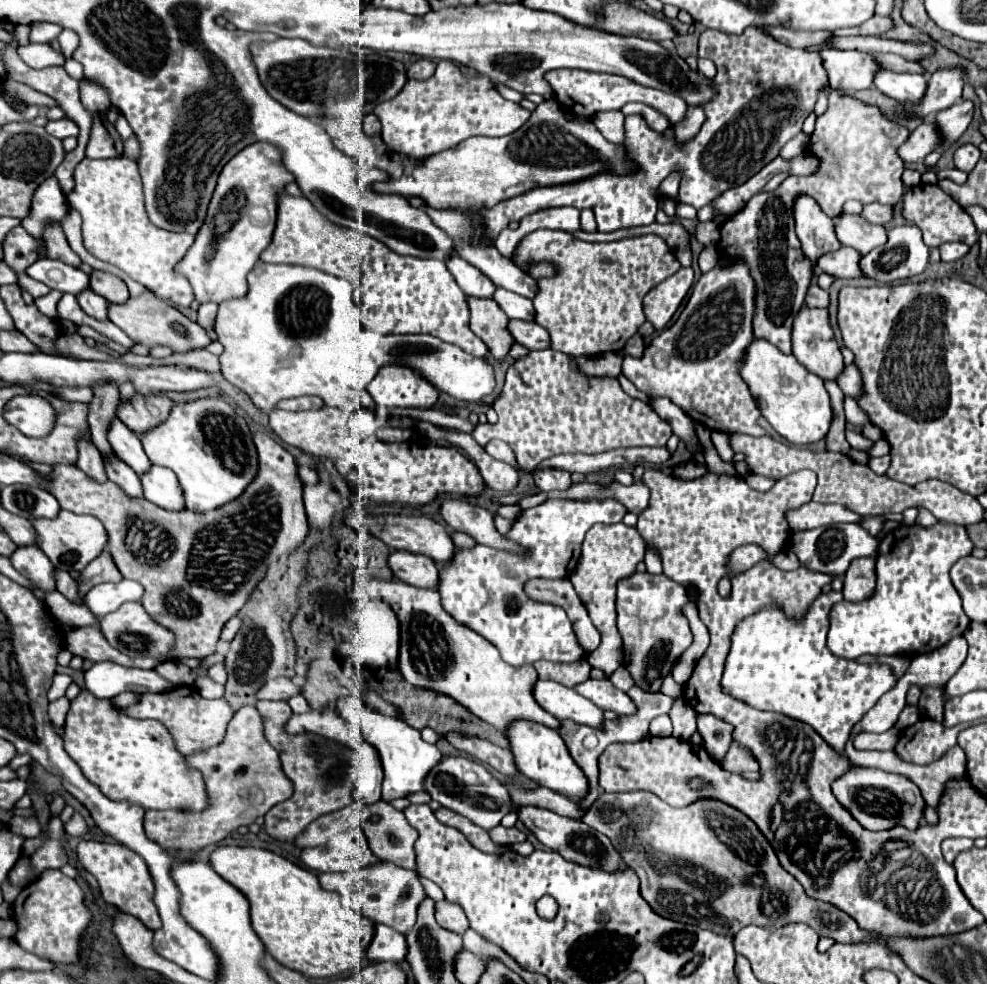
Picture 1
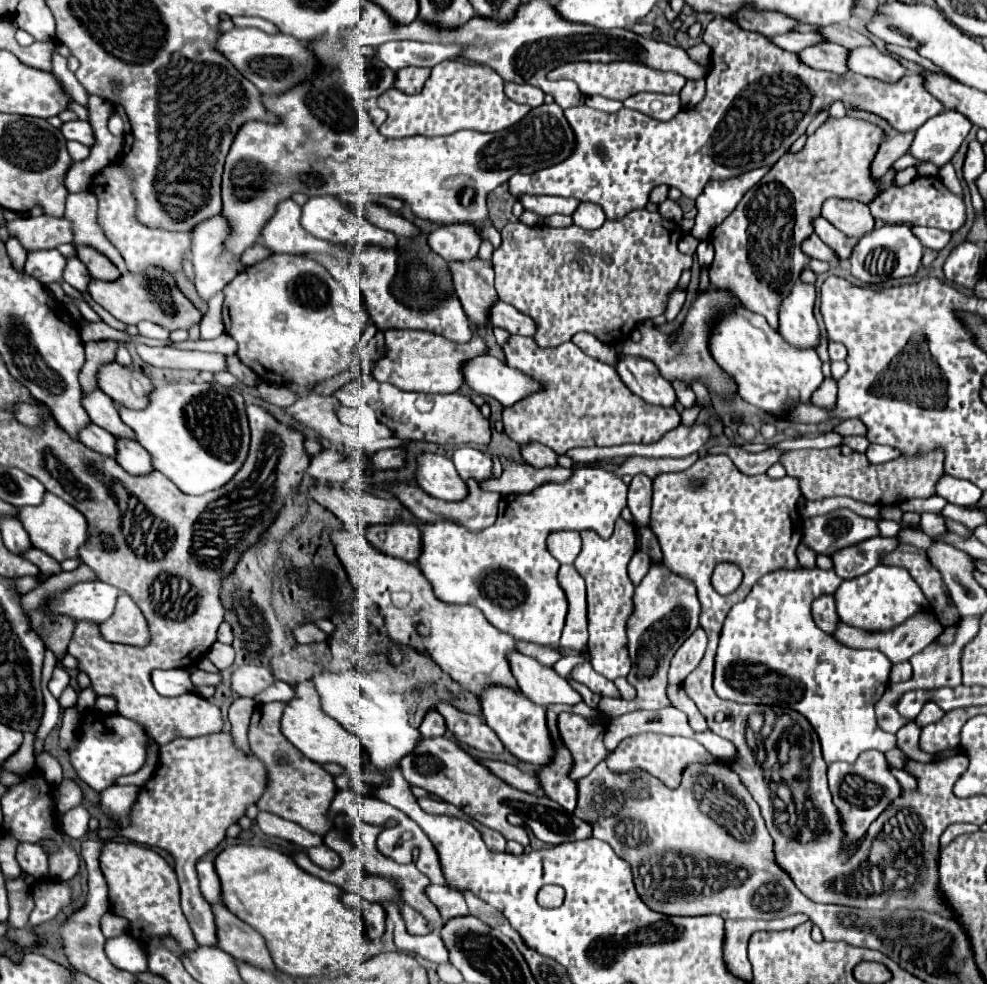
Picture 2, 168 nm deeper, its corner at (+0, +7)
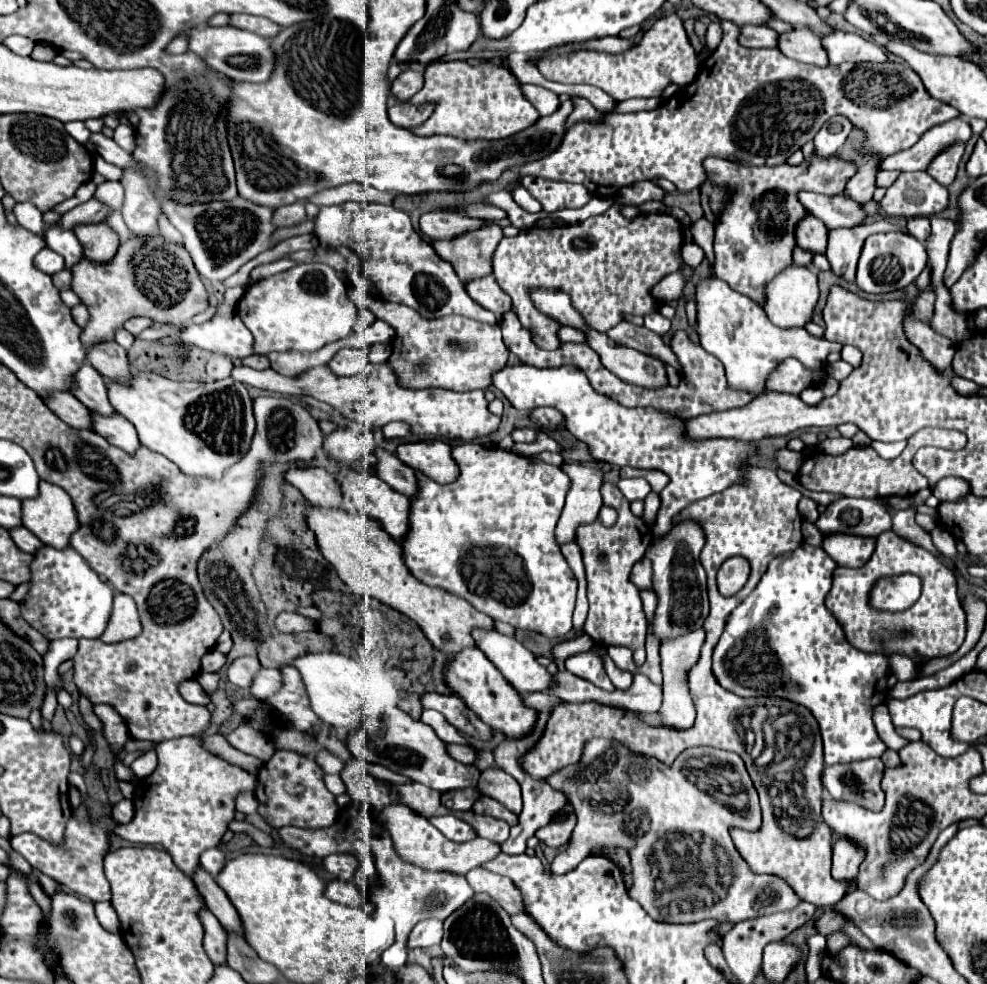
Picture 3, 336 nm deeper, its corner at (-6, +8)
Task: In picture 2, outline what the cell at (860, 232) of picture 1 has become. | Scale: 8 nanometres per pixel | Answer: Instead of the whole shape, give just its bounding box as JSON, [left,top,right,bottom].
[821,198,875,238]

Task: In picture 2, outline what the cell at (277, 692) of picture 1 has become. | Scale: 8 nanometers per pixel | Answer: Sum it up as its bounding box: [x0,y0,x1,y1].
[231,666,275,698]

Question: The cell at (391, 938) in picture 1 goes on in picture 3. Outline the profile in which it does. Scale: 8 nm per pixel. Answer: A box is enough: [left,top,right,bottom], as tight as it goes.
[325,879,373,913]

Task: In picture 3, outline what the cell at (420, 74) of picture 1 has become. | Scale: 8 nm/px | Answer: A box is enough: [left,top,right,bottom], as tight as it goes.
[391,69,423,101]

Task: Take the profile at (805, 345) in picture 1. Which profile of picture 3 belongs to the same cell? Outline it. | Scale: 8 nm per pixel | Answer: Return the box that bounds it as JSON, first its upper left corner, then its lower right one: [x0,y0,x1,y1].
[761,265,819,327]

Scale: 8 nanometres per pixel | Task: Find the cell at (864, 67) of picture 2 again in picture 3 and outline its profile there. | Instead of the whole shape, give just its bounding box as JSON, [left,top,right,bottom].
[821,31,887,65]

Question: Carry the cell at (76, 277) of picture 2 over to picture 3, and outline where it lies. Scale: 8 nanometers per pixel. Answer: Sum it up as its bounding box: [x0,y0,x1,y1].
[43,223,83,269]

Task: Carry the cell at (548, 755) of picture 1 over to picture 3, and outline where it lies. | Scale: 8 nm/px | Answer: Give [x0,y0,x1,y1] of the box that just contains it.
[445,647,535,737]

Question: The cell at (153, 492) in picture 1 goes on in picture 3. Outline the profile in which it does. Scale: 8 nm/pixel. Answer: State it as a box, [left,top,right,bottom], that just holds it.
[91,411,141,453]

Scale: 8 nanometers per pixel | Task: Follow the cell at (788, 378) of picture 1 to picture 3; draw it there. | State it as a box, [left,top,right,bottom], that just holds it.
[697,277,841,395]

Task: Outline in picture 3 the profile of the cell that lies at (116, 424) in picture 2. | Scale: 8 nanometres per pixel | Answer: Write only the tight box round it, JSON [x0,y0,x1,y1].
[71,363,115,415]

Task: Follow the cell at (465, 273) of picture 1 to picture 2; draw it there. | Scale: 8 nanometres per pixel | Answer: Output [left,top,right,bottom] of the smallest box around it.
[429,226,481,264]

